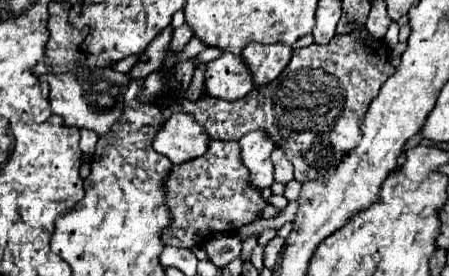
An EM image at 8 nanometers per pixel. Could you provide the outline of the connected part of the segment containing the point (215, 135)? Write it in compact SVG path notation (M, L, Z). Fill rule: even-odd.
M362 29L336 35L328 45L312 43L310 47L296 49L284 73L268 85L256 87L244 99L224 101L202 97L194 103L184 99L165 108L163 117L167 121L176 111L192 113L212 139L224 141L238 141L248 131L264 127L276 145L284 149L288 161L292 161L294 179L306 183L332 173L342 157L360 143L360 125L366 109L394 71L388 61L386 41L372 41L368 31ZM300 69L314 73L298 73Z

